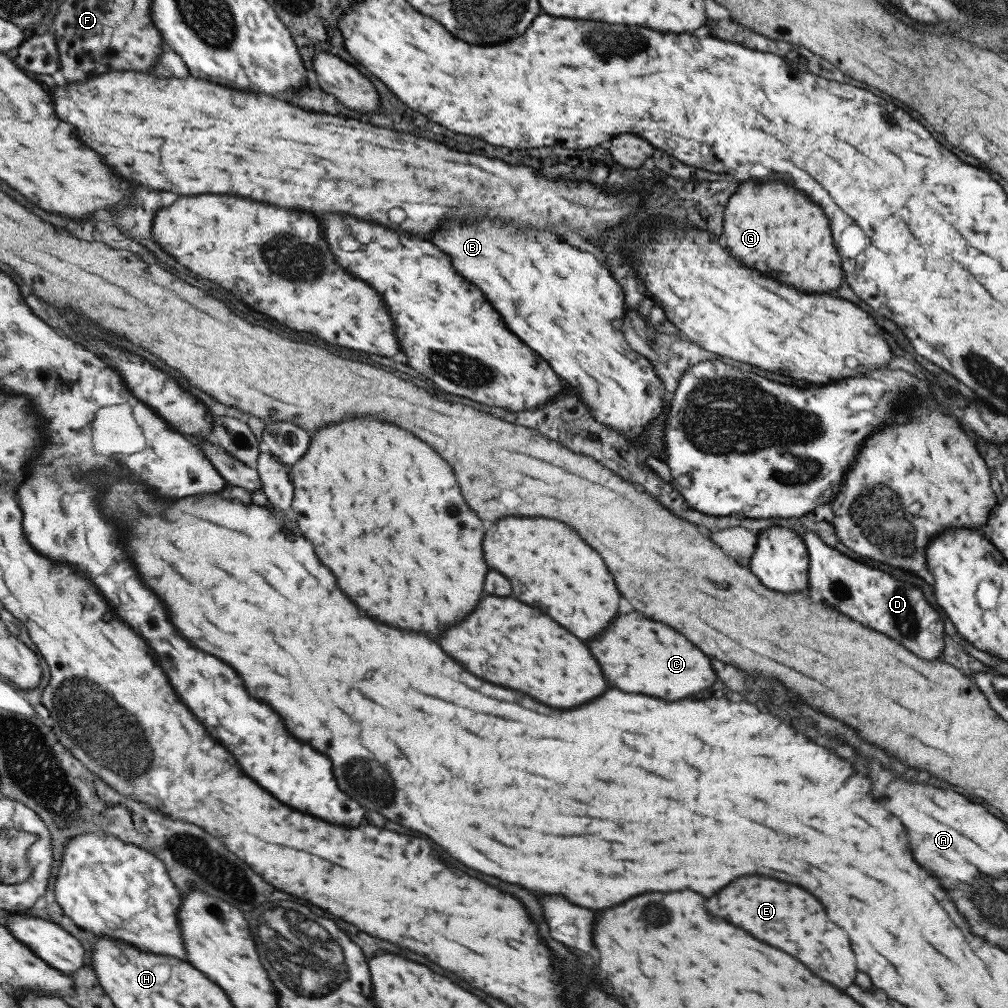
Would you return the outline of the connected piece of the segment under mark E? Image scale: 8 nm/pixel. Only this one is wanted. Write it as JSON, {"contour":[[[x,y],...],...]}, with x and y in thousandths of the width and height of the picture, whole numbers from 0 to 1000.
{"contour":[[[735,869],[701,891],[699,901],[704,907],[719,911],[759,937],[789,948],[807,966],[826,978],[838,980],[850,966],[838,925],[820,913],[814,897],[805,887],[787,877],[777,877],[755,869]]]}

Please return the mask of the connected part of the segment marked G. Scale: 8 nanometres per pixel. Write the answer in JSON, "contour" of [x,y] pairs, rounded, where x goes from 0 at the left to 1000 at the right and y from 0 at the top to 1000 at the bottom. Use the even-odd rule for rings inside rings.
{"contour":[[[739,181],[724,194],[717,210],[717,230],[712,234],[721,250],[741,267],[750,268],[775,282],[786,284],[795,290],[826,292],[835,281],[833,254],[825,242],[820,216],[814,206],[803,200],[795,190],[789,190],[777,183],[751,183]]]}

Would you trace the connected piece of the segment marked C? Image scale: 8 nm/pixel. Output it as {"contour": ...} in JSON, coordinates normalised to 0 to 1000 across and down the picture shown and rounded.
{"contour":[[[634,607],[616,609],[606,617],[606,623],[594,631],[594,635],[582,637],[586,649],[594,657],[604,681],[618,687],[658,690],[654,694],[674,694],[676,690],[686,690],[707,679],[709,667],[699,655],[697,647],[689,643],[680,631],[672,629],[660,619],[648,617]]]}

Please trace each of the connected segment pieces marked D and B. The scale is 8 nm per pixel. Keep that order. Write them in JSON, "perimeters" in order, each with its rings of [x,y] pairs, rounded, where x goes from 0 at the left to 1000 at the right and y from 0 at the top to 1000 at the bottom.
{"perimeters":[[[[804,526],[798,528],[795,536],[803,553],[801,590],[805,595],[818,597],[844,615],[882,631],[916,655],[933,653],[938,635],[936,618],[912,583],[888,568],[872,566],[850,553],[834,550]]],[[[479,218],[479,220],[473,220],[469,224],[457,224],[453,220],[447,220],[447,222],[439,222],[439,226],[436,226],[436,234],[432,234],[432,238],[428,238],[430,242],[436,242],[436,248],[439,248],[447,254],[447,264],[451,262],[451,268],[455,270],[455,274],[459,274],[461,278],[467,278],[467,282],[471,282],[479,294],[483,294],[483,300],[497,312],[499,319],[503,321],[503,325],[521,341],[525,343],[529,349],[533,349],[543,361],[545,365],[551,369],[557,377],[560,377],[562,383],[565,385],[572,393],[573,396],[580,401],[587,413],[588,417],[591,417],[594,421],[613,429],[616,433],[619,433],[625,438],[635,438],[636,429],[638,425],[642,423],[651,413],[656,409],[656,395],[658,393],[658,382],[654,379],[654,374],[648,371],[646,367],[646,361],[632,350],[622,343],[622,339],[618,334],[616,323],[618,323],[618,315],[620,312],[619,304],[619,292],[616,290],[617,286],[612,284],[612,280],[604,274],[602,266],[598,266],[590,254],[582,252],[582,250],[574,250],[559,240],[553,240],[549,232],[545,230],[531,230],[531,228],[519,228],[519,226],[509,226],[507,222],[503,220],[495,220],[495,218]]]]}

